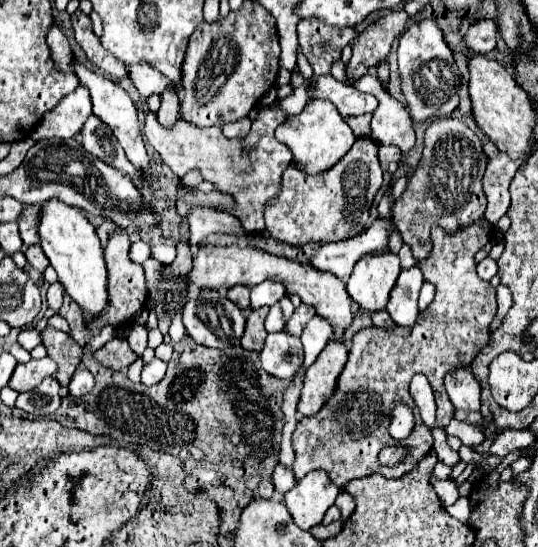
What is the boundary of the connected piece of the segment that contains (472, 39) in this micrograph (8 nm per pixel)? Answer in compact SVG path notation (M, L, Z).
M482 19L482 21L476 21L468 29L468 33L464 37L464 43L470 51L486 55L496 47L496 37L498 37L496 23L492 19Z

